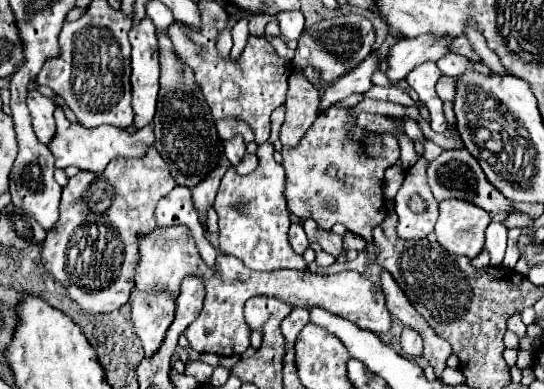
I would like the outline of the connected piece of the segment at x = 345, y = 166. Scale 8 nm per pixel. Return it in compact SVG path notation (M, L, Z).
M332 106L318 116L300 146L282 148L282 166L286 170L284 196L290 212L300 220L312 218L322 230L330 230L340 222L356 236L370 242L372 228L386 216L382 194L384 170L398 162L400 148L394 136L380 134L384 140L384 152L378 158L368 158L364 148L350 140L348 122L348 110Z

